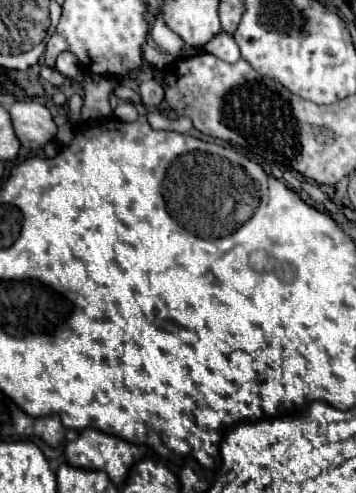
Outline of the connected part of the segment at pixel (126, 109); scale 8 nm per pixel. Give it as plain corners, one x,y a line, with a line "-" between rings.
125,102
125,104
119,104
115,108
115,116
119,120
123,120
123,122
135,122
139,114
137,114
137,110
135,110
135,106
131,102

